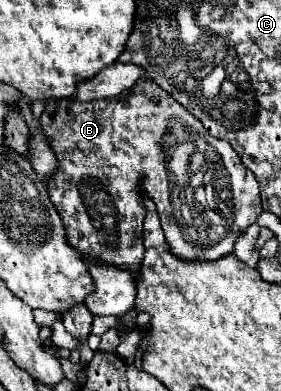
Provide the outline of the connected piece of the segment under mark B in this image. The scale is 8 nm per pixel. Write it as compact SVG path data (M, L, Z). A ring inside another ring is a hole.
M139 81L131 93L119 99L103 99L87 105L73 101L71 107L71 101L47 101L41 115L41 129L59 163L47 189L51 203L61 215L67 243L85 261L113 265L129 271L133 279L137 279L143 263L143 195L153 199L157 207L169 251L183 261L217 261L231 255L237 237L263 211L255 175L241 165L233 147L223 139L207 135L201 121L155 83Z

